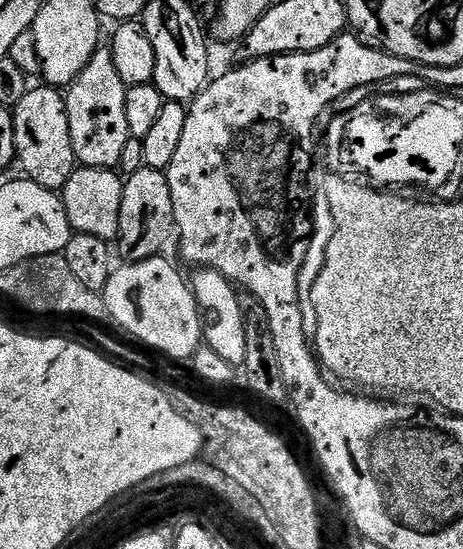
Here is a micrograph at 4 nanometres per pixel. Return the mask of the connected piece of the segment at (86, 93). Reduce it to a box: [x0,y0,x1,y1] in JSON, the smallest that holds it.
[64,46,129,169]

